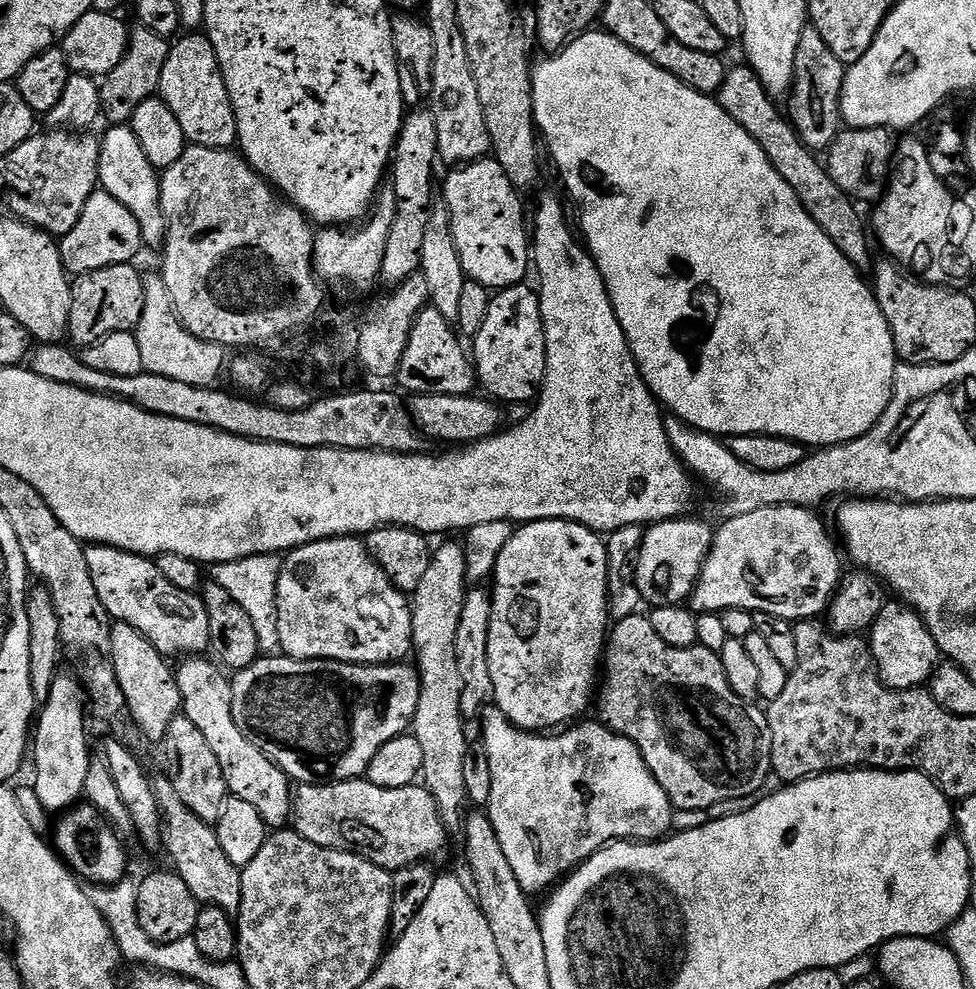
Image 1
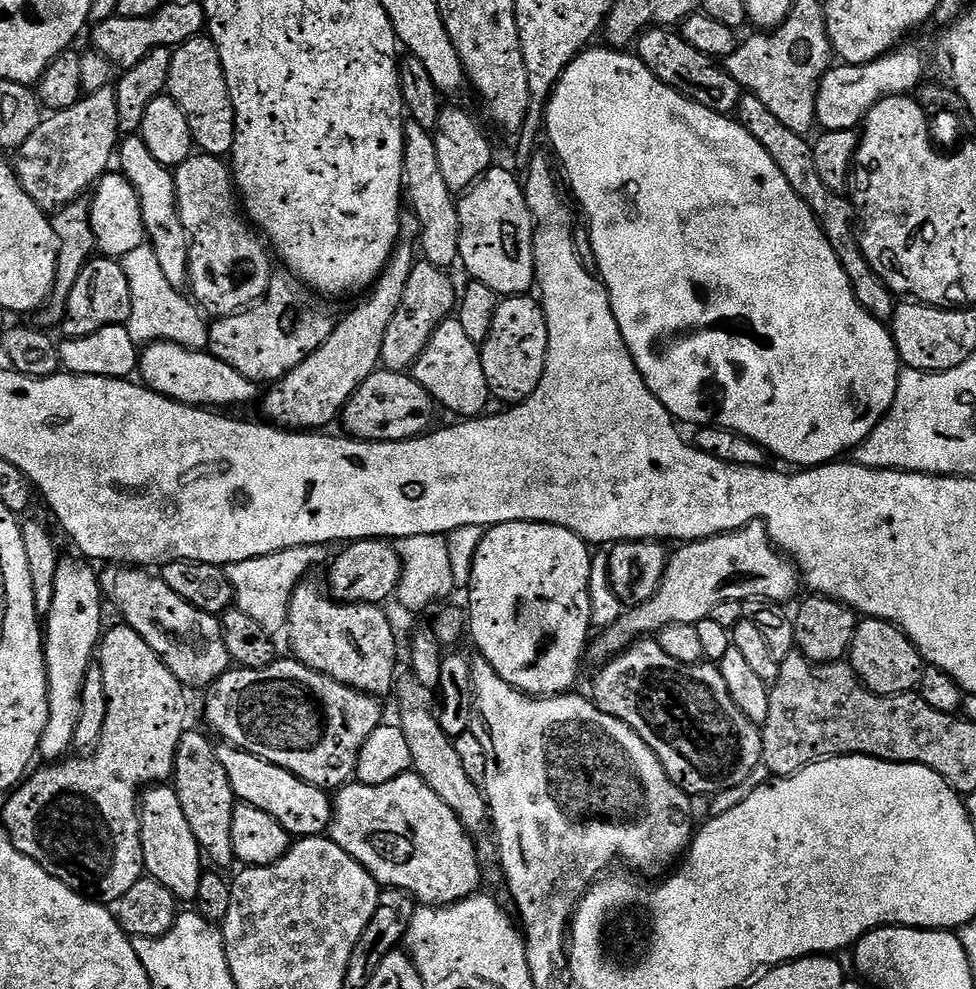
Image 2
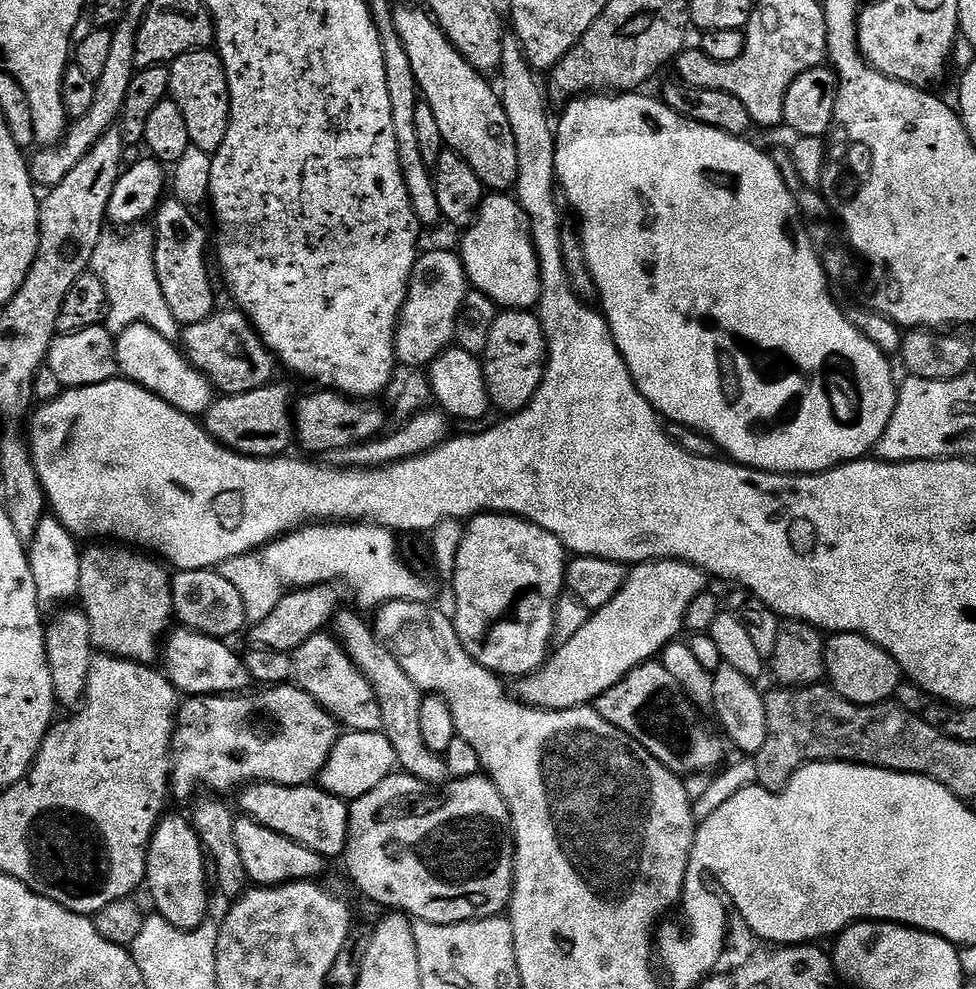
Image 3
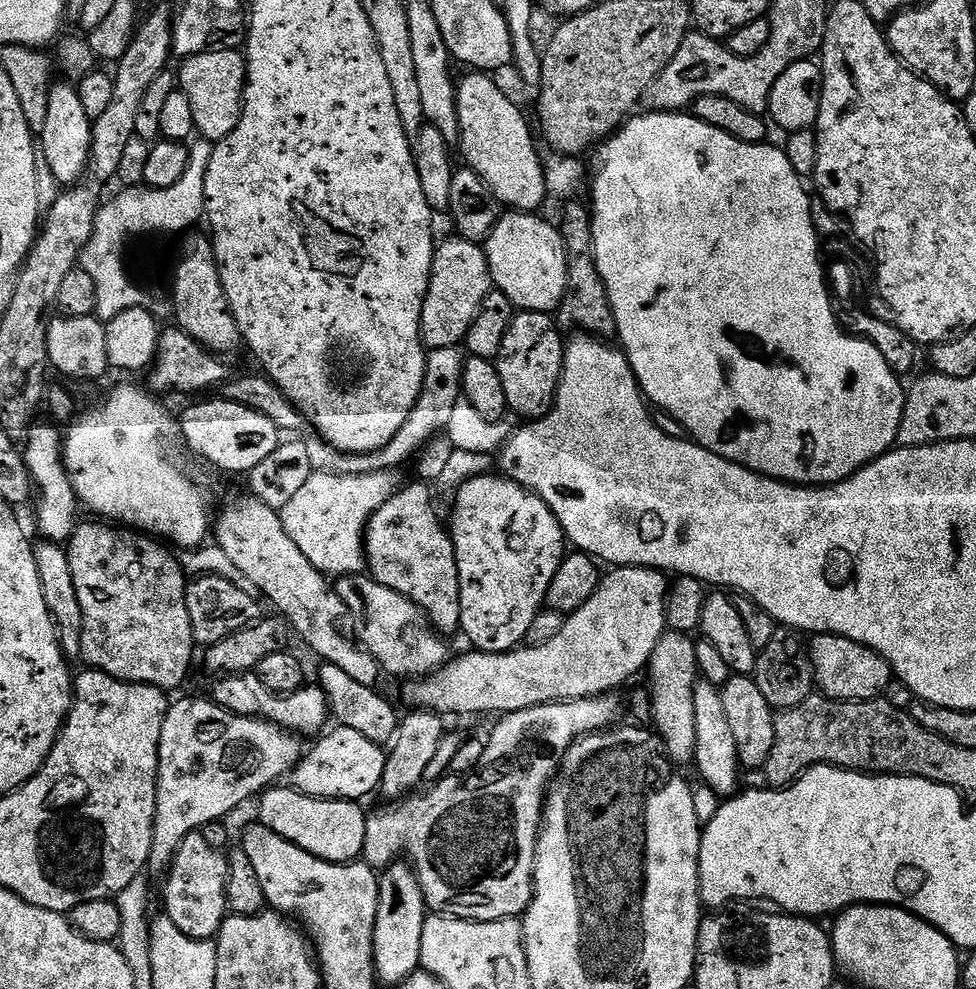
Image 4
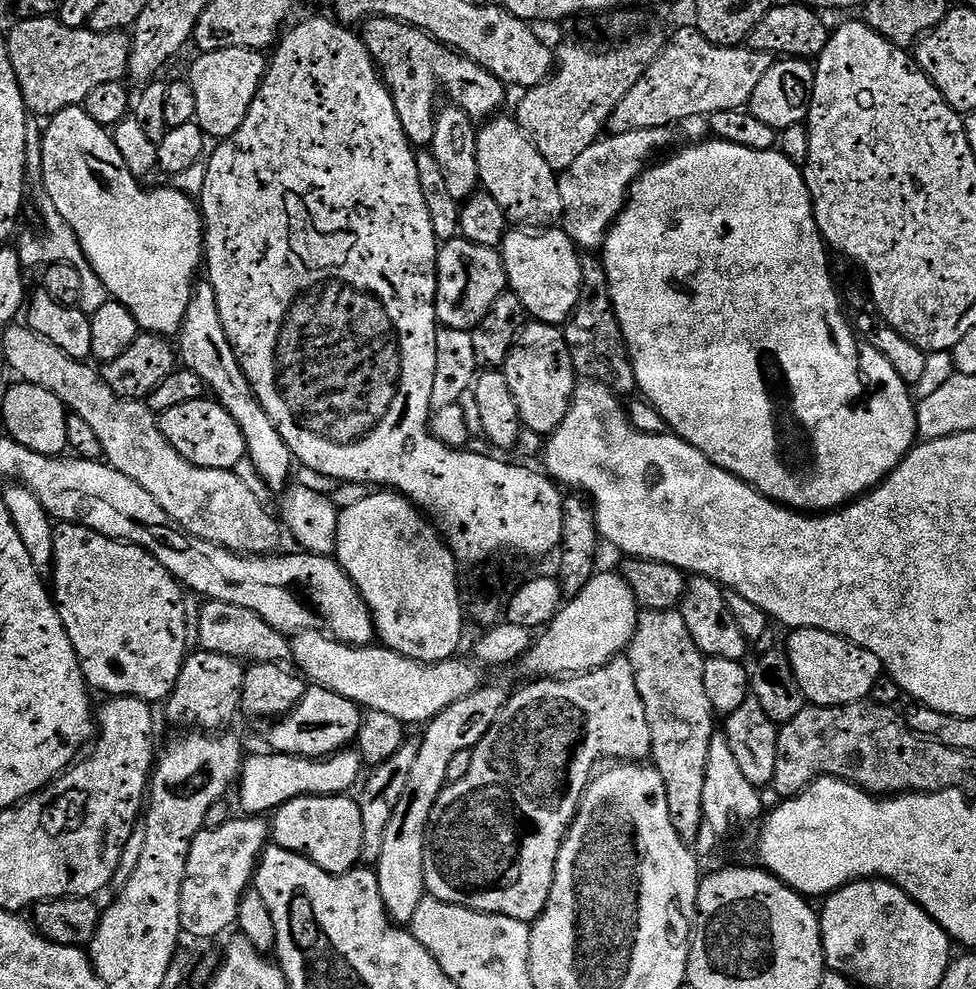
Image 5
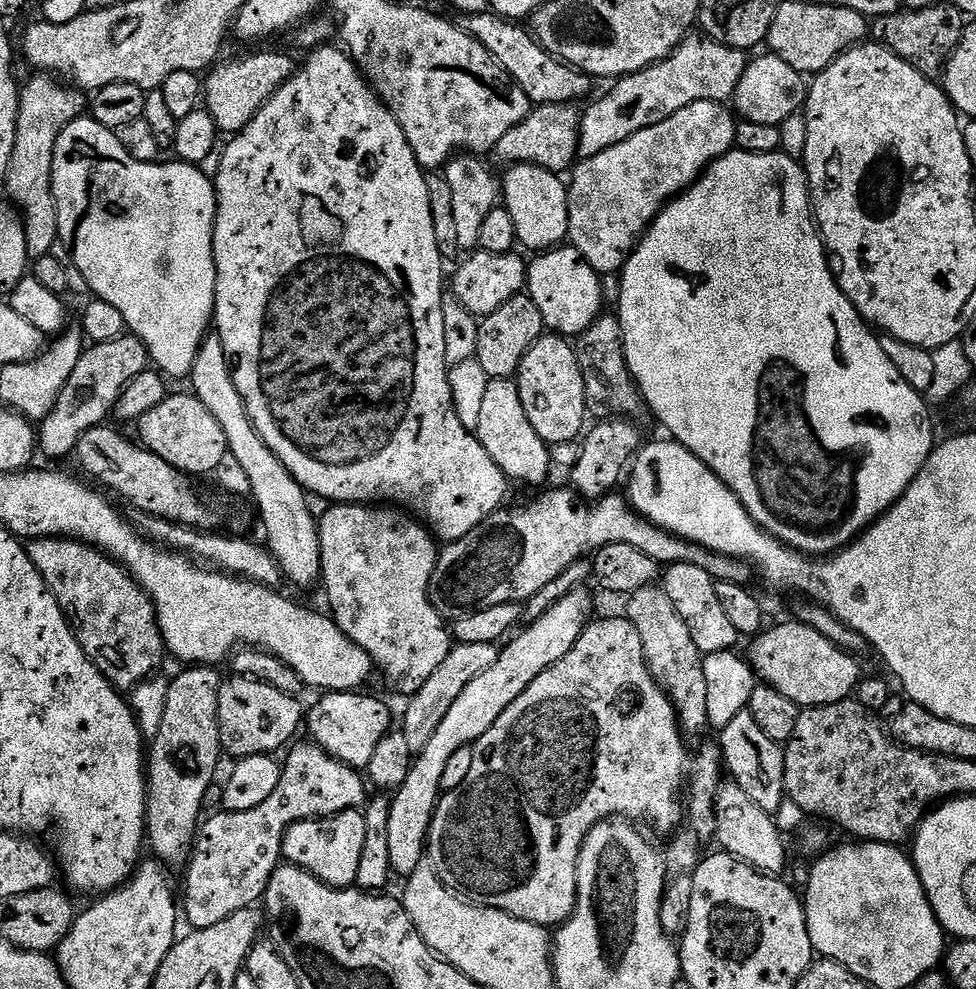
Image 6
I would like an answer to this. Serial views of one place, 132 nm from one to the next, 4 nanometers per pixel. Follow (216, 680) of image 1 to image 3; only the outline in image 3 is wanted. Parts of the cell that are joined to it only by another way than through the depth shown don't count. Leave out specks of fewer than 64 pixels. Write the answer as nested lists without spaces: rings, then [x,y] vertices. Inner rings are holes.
[[[260,782],[248,786],[239,793],[240,804],[247,815],[255,818],[260,824],[300,844],[313,848],[325,858],[331,856],[343,857],[348,851],[350,835],[350,808],[341,797],[333,792],[325,792],[319,786],[293,786],[290,784],[275,784]]]

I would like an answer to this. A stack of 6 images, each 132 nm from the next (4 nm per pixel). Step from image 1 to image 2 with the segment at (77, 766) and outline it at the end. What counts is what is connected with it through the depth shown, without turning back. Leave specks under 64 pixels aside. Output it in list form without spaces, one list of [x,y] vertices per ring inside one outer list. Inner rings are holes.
[[[65,559],[58,566],[54,578],[54,602],[50,602],[46,625],[42,630],[44,661],[48,675],[48,717],[46,730],[42,730],[39,755],[45,756],[45,761],[48,762],[59,762],[73,751],[74,730],[80,721],[82,686],[88,669],[93,667],[100,637],[106,628],[105,601],[102,599],[97,569],[87,568],[92,566],[76,560]]]

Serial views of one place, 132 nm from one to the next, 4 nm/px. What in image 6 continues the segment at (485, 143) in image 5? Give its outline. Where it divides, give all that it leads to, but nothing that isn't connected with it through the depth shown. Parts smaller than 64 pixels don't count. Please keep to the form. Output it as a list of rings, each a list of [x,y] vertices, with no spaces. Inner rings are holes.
[[[516,164],[507,169],[502,178],[502,204],[510,210],[510,219],[514,222],[516,243],[522,249],[529,248],[529,253],[539,254],[551,249],[561,247],[568,240],[568,184],[557,173],[538,168],[533,164]]]

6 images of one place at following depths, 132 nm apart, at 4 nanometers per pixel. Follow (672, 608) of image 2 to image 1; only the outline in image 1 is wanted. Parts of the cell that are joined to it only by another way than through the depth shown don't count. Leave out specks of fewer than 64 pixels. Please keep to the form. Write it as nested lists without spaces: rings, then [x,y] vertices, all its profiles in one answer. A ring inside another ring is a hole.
[[[783,504],[727,517],[723,521],[725,524],[715,529],[712,549],[690,597],[692,611],[697,614],[719,614],[727,608],[745,608],[753,614],[774,614],[793,622],[823,617],[832,595],[842,583],[846,567],[837,537],[833,533],[832,537],[827,526],[812,512],[815,511],[808,506]]]

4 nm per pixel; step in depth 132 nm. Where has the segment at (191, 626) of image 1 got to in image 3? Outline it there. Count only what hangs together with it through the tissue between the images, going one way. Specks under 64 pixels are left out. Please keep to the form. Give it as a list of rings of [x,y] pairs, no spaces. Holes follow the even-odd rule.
[[[177,627],[171,633],[172,638],[170,636],[166,642],[166,674],[181,693],[188,692],[184,694],[189,697],[239,694],[253,683],[245,661],[228,645],[231,643],[218,636],[208,636],[205,632],[193,630],[191,627],[183,627]]]

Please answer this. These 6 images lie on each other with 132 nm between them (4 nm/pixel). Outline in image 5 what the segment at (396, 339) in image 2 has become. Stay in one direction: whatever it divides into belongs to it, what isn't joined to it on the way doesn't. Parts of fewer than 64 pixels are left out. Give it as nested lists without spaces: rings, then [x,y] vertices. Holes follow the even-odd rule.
[[[457,238],[439,245],[436,254],[436,318],[445,329],[471,332],[490,314],[490,306],[498,302],[502,293],[509,291],[508,278],[504,269],[504,257],[497,249],[474,246],[474,242]]]

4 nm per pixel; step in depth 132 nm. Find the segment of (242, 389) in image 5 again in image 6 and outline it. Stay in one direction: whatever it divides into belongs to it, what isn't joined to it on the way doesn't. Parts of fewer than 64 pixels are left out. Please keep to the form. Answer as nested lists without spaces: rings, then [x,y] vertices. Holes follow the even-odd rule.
[[[209,334],[204,337],[202,346],[198,350],[198,358],[194,358],[190,383],[192,383],[191,395],[196,396],[198,402],[202,402],[202,406],[206,406],[206,410],[210,410],[210,414],[214,414],[215,421],[226,434],[228,454],[234,455],[235,460],[242,466],[243,473],[249,479],[252,492],[250,500],[258,513],[259,523],[260,520],[264,523],[265,538],[263,537],[263,539],[266,541],[268,552],[276,559],[276,565],[280,567],[281,577],[285,581],[289,580],[290,583],[297,584],[300,588],[310,587],[315,580],[317,583],[321,579],[320,525],[317,517],[315,515],[312,517],[314,508],[312,504],[308,505],[309,493],[305,492],[303,486],[292,477],[290,470],[286,470],[286,466],[282,466],[282,462],[278,462],[274,452],[266,446],[266,442],[262,442],[258,430],[254,430],[254,422],[250,422],[250,414],[242,402],[242,394],[238,394],[238,386],[234,386],[232,367],[228,365],[228,359],[219,336]]]

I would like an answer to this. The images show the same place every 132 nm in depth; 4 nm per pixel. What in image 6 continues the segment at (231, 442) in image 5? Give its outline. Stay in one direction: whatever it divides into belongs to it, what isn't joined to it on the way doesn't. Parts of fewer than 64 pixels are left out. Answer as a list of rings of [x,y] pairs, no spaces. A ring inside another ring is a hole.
[[[170,394],[158,402],[154,410],[142,414],[142,418],[135,421],[134,428],[140,431],[138,440],[143,447],[158,454],[162,462],[170,462],[170,466],[189,478],[211,477],[222,458],[228,455],[226,434],[218,426],[214,414],[210,414],[210,410],[206,410],[206,406],[202,406],[202,402],[198,402],[198,398],[191,394]]]

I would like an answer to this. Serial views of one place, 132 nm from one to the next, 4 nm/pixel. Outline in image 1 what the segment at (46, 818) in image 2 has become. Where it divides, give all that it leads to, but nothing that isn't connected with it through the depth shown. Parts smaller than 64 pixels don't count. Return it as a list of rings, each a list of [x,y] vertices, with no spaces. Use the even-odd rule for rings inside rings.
[[[113,623],[110,634],[110,650],[114,658],[114,670],[118,674],[118,686],[122,686],[127,715],[148,740],[163,741],[166,730],[175,716],[181,715],[178,682],[173,665],[134,626]],[[84,802],[67,809],[57,820],[60,821],[56,824],[55,851],[81,881],[88,884],[117,884],[125,879],[128,856],[120,841],[123,840],[121,833],[108,823],[97,808]]]

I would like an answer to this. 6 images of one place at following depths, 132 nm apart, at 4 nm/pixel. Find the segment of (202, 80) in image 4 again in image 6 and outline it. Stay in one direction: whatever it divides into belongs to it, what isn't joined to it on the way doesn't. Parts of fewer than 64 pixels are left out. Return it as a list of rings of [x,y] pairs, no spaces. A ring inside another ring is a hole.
[[[256,52],[241,60],[226,60],[217,63],[207,73],[208,80],[206,76],[203,81],[202,104],[221,133],[235,134],[243,130],[265,102],[296,73],[298,64],[284,52]]]

